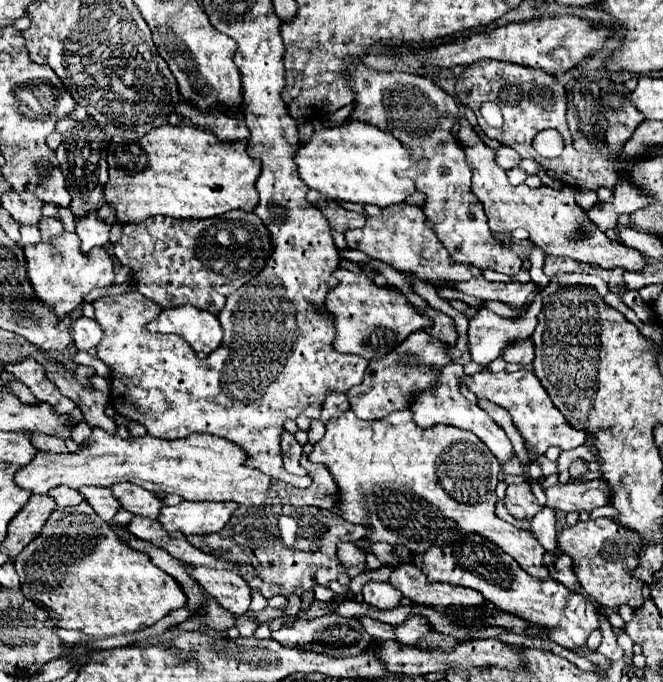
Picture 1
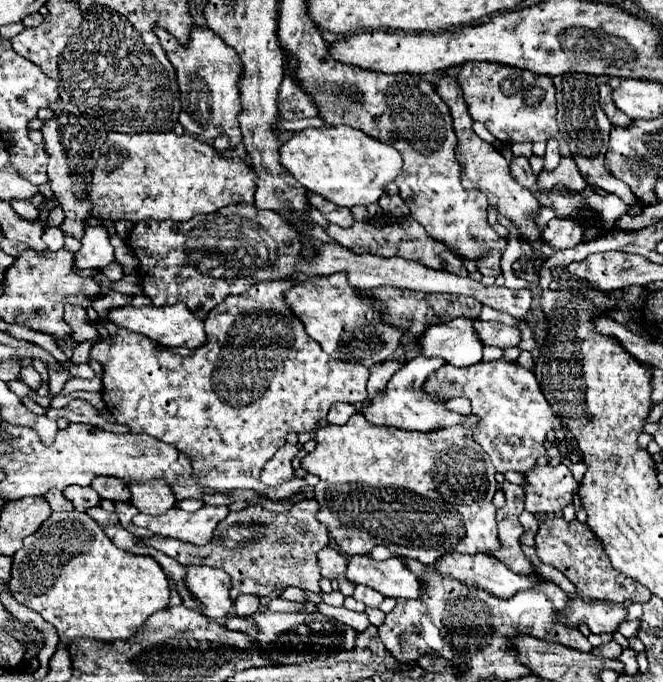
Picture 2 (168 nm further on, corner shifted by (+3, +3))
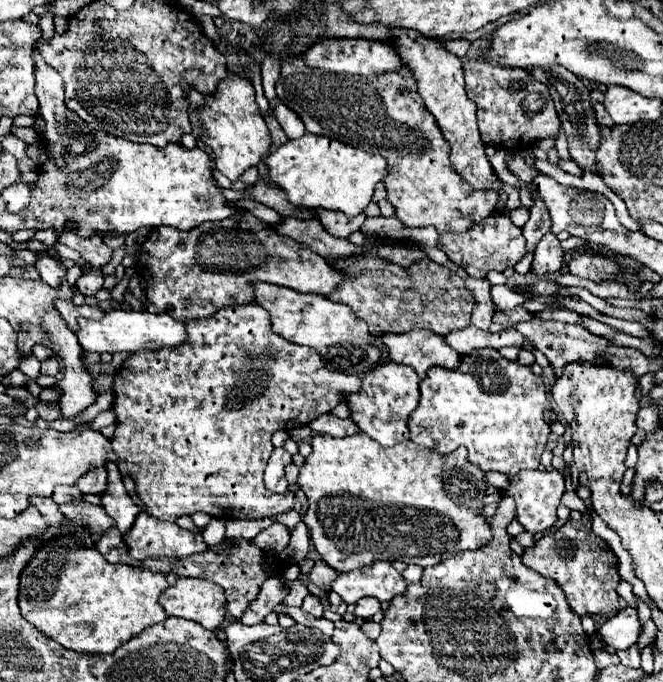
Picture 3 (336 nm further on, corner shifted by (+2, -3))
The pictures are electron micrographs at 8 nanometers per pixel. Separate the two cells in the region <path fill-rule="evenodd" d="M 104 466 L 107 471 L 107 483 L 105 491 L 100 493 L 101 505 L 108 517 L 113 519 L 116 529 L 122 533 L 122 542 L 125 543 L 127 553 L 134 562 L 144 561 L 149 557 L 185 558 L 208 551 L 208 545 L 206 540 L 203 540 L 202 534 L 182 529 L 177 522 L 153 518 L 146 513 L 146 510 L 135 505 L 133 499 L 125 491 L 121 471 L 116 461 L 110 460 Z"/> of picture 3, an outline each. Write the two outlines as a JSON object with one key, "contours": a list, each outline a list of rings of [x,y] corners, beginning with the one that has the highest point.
{"contours":[[[[110,460],[104,466],[107,471],[107,483],[105,491],[100,493],[101,505],[108,517],[113,519],[116,529],[124,534],[133,526],[134,519],[142,509],[135,505],[125,491],[118,463]]],[[[141,510],[137,514],[133,526],[122,534],[122,542],[125,543],[127,553],[131,559],[134,559],[134,562],[144,561],[149,557],[185,558],[190,555],[196,555],[196,553],[205,553],[209,549],[206,540],[203,540],[202,534],[195,534],[182,529],[177,525],[177,522],[162,521],[153,518],[146,513],[146,510]]]]}

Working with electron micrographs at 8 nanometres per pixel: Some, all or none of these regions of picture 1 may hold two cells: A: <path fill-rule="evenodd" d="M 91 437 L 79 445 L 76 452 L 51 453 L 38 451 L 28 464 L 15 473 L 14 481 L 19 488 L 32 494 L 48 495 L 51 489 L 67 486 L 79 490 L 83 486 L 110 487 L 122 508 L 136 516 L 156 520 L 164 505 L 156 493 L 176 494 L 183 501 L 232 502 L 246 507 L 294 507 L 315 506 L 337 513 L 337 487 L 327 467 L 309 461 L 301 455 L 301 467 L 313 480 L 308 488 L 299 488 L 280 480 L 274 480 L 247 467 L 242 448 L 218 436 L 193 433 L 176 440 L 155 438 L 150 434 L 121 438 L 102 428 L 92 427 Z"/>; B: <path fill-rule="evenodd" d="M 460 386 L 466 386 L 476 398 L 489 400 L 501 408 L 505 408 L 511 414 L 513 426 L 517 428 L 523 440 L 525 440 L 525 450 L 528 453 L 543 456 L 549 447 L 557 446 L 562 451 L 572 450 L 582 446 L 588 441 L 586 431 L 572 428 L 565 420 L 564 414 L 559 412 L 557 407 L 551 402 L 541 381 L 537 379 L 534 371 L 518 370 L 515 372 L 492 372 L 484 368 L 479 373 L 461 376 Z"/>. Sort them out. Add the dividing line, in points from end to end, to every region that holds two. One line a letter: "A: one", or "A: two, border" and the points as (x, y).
A: two, border (110, 487), (117, 482), (128, 482), (155, 493)
B: one

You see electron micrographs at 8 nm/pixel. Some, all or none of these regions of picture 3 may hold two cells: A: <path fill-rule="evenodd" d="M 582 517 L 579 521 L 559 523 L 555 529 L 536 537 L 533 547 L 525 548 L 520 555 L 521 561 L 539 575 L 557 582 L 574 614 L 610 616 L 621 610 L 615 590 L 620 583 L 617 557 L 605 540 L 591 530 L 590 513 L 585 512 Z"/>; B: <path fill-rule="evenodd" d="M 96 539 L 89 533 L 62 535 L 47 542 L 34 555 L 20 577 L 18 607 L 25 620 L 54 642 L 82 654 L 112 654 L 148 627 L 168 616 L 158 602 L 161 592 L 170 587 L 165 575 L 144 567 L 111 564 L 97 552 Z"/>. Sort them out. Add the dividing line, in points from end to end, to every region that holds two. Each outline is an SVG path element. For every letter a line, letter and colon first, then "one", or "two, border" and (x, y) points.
A: one
B: one

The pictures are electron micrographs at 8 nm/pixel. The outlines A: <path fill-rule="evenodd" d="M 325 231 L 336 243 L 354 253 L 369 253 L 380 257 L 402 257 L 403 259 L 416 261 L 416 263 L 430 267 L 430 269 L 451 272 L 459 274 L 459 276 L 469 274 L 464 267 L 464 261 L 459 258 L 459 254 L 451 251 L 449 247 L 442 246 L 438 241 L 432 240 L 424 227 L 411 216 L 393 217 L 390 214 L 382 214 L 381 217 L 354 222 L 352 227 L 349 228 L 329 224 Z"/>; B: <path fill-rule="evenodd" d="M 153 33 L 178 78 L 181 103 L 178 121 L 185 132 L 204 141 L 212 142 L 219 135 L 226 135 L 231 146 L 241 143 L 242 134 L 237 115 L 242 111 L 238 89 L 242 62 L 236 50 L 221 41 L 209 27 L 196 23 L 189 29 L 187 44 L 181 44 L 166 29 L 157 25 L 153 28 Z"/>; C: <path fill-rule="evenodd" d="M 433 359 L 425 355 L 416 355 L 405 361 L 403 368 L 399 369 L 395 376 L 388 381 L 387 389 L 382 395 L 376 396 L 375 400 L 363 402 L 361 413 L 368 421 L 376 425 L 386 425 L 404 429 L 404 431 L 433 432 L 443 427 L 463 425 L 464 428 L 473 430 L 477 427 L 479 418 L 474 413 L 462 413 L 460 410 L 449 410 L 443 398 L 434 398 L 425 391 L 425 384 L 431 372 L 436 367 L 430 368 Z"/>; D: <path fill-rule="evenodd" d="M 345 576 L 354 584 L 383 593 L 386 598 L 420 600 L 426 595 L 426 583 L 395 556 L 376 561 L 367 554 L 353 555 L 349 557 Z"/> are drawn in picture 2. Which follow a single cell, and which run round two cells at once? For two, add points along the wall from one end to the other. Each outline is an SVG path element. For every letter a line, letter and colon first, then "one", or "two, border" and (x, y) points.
A: one
B: one
C: one
D: one

